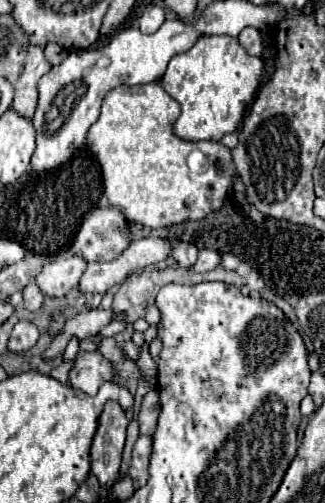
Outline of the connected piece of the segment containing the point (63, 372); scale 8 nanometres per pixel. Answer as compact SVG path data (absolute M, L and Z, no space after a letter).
M73 361L63 362L58 367L49 372L49 376L56 378L61 383L66 383L68 381L68 373L73 367Z

